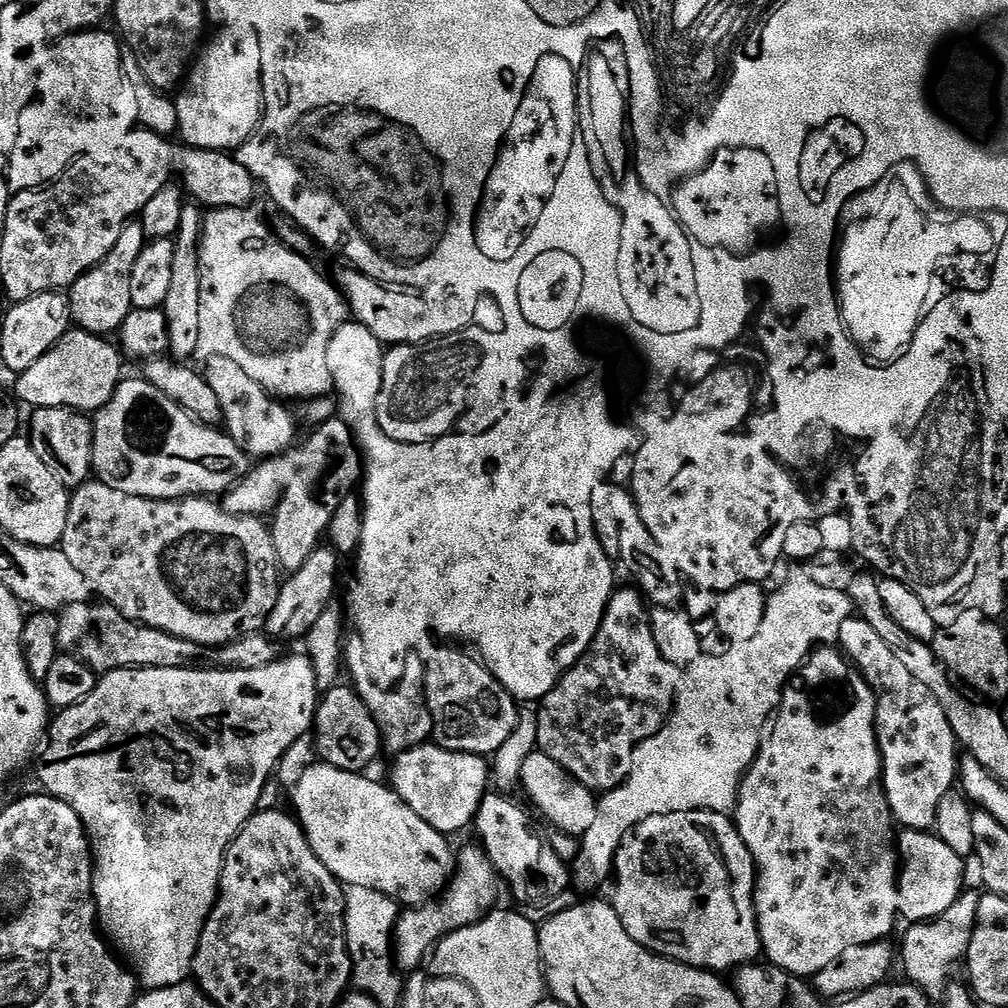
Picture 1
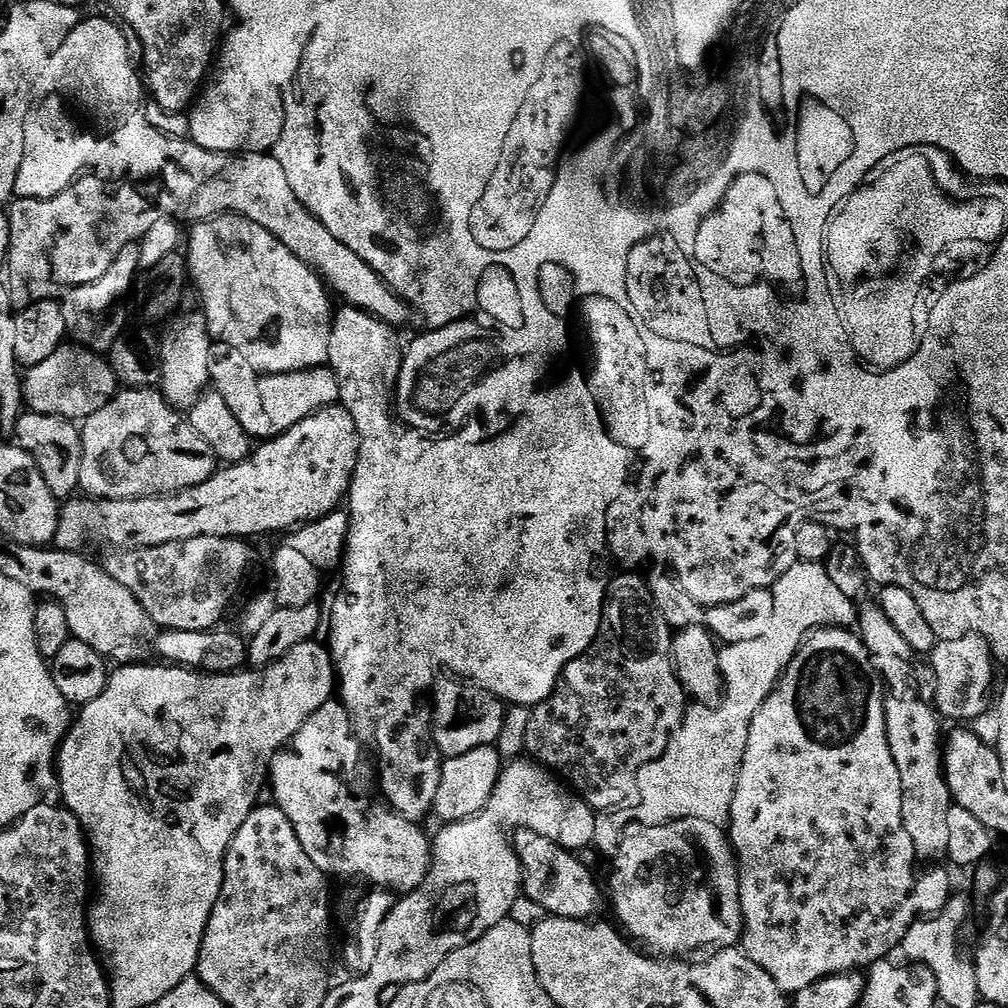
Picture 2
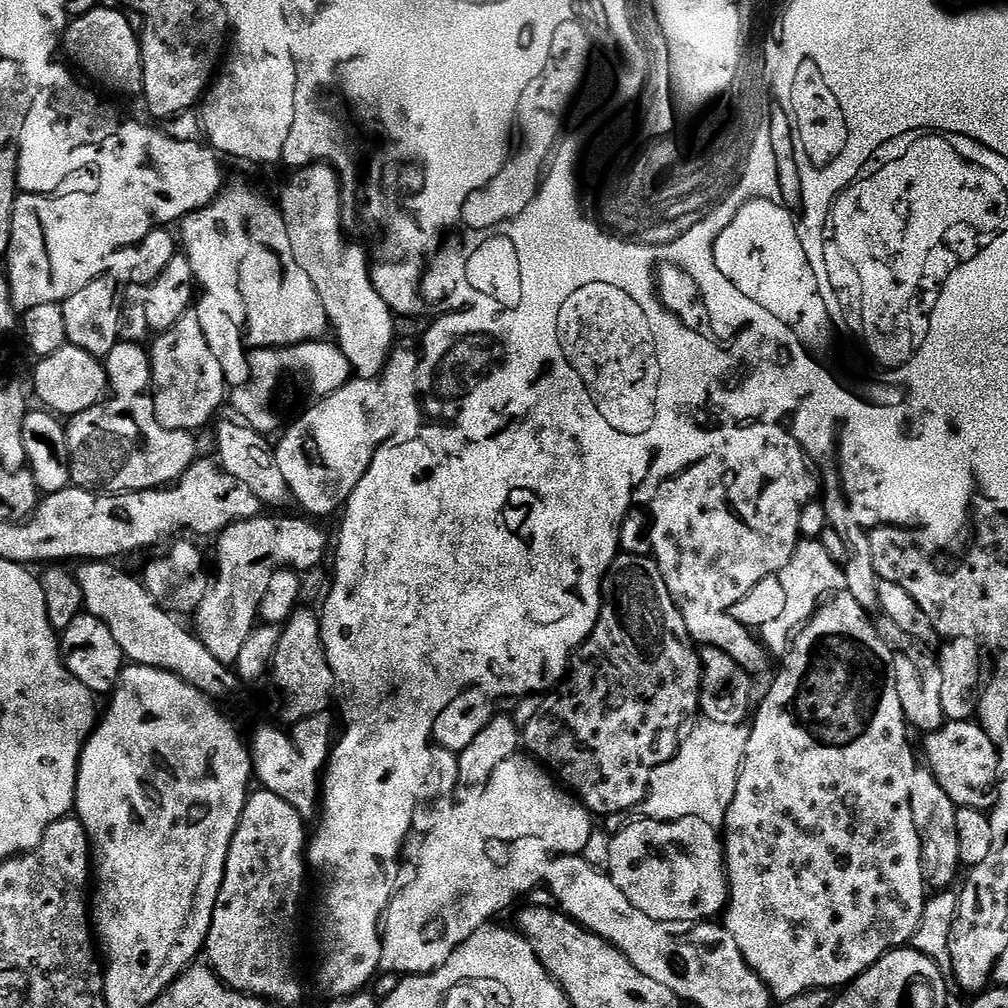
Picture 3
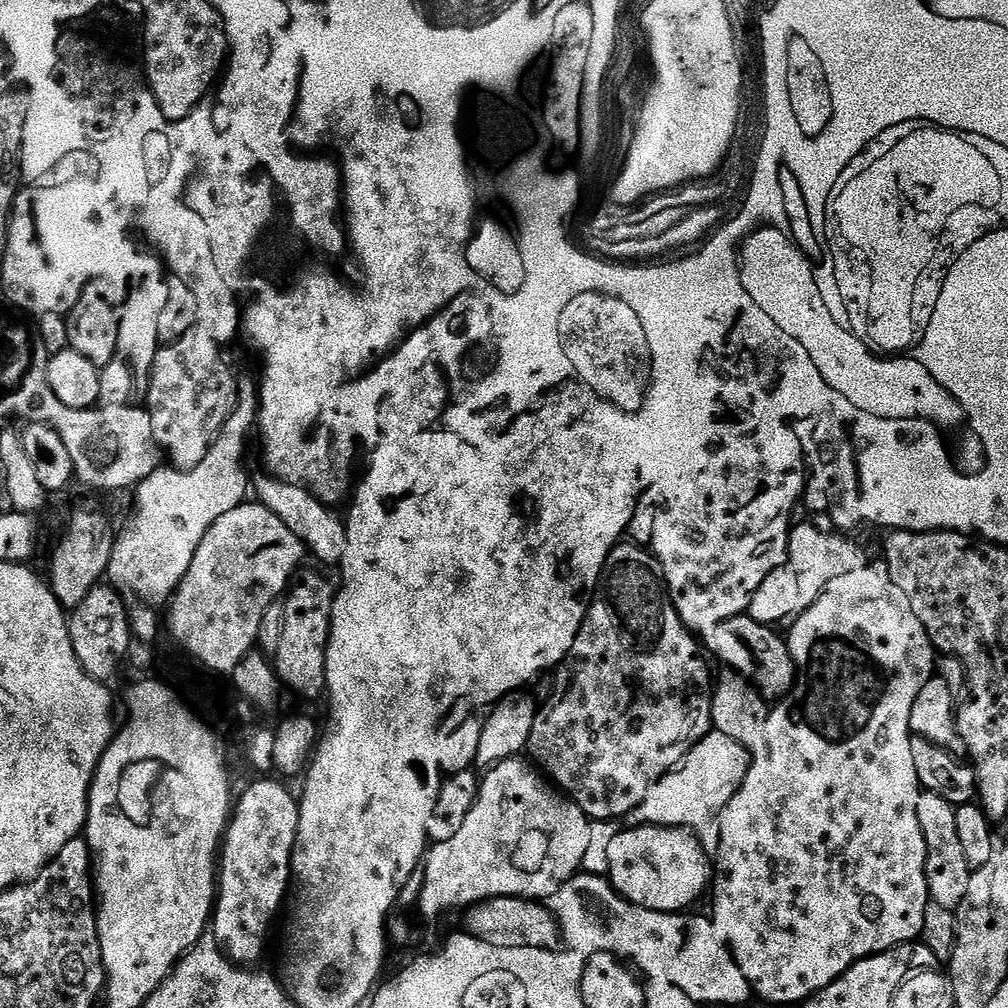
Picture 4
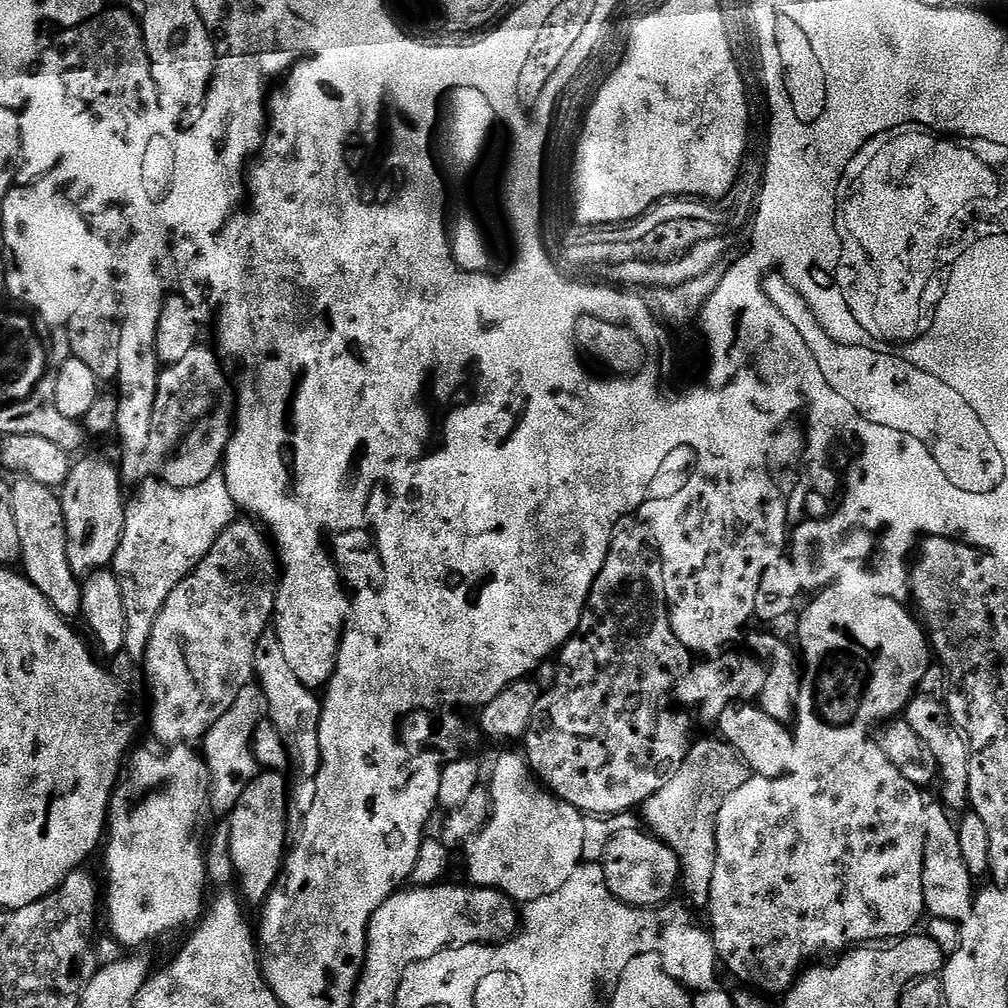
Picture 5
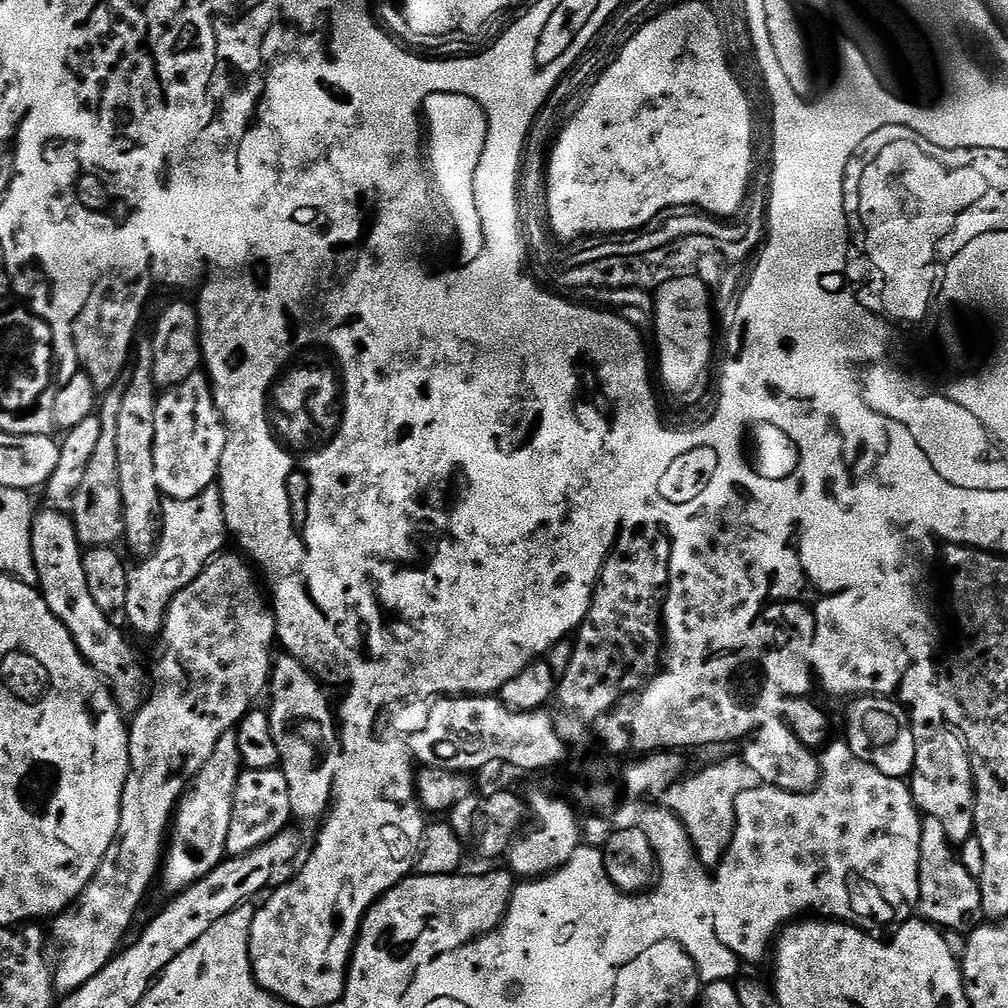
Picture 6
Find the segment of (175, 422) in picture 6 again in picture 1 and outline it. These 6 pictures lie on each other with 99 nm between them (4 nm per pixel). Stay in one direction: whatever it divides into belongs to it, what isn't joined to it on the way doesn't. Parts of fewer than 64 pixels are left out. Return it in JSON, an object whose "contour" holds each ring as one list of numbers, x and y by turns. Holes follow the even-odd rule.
{"contour":[[195,203,183,205,181,225,174,237,174,274,162,309,168,323,168,352,180,362,187,361,187,356,195,357,198,352,198,302,202,290,200,236,204,232,204,217,205,213]]}

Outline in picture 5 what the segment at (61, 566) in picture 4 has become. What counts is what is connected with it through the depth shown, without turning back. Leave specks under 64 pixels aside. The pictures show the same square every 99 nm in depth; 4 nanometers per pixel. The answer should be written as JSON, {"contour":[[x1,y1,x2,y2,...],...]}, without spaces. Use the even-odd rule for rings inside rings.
{"contour":[[80,460,77,464,75,461,58,492,66,522,68,564,77,576,87,576,111,565,122,542,126,492,124,496,121,469,113,464,108,460]]}

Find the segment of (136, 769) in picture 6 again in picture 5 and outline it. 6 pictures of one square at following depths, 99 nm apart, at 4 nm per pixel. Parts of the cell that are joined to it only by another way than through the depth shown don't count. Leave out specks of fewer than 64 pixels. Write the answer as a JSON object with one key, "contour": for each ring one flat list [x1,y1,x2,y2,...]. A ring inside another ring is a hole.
{"contour":[[240,518,219,535,214,542,214,546,198,562,196,568,184,580,178,582,173,592,166,598,166,602,153,624,153,630,149,636,149,646,142,661,144,676,148,679,148,692,152,695,152,728,156,731,158,739,165,740,165,745,184,746,189,742,199,741,211,730,214,722,218,722,218,718,222,718,222,714,226,714,226,710,230,710,230,706,234,706,234,698,238,698,240,691,253,679,254,646,258,646,258,638,262,638,262,634,269,631,270,625,273,623,277,587,278,557,269,537,266,535,265,529,251,519]]}

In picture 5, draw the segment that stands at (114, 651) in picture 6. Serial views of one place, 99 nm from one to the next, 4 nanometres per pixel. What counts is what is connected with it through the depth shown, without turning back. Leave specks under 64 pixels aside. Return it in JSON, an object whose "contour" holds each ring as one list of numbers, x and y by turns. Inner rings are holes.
{"contour":[[27,478,11,485,14,527,18,529,20,566,23,575,46,598,57,613,67,620,77,619,82,611,82,587,79,577,68,564,66,522,62,502,53,489],[23,566,23,567,22,567]]}

